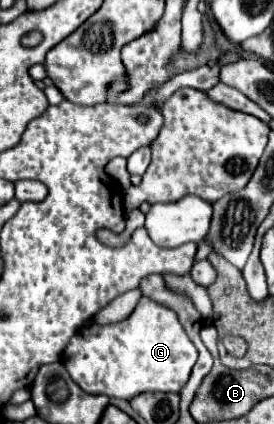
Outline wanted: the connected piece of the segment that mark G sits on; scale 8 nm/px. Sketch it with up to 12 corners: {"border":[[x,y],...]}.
{"border":[[141,296],[63,352],[89,394],[179,392],[197,362],[177,314]]}

